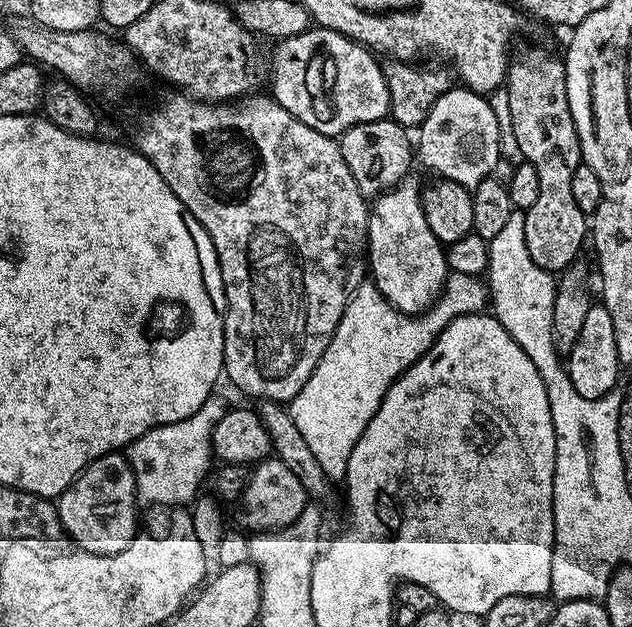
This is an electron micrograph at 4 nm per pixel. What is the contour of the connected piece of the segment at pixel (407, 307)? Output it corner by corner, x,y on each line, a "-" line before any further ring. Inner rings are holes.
412,180
397,183
371,203
368,211
368,264
371,281
399,314
431,310
448,282
448,255
430,232
422,205
422,190

